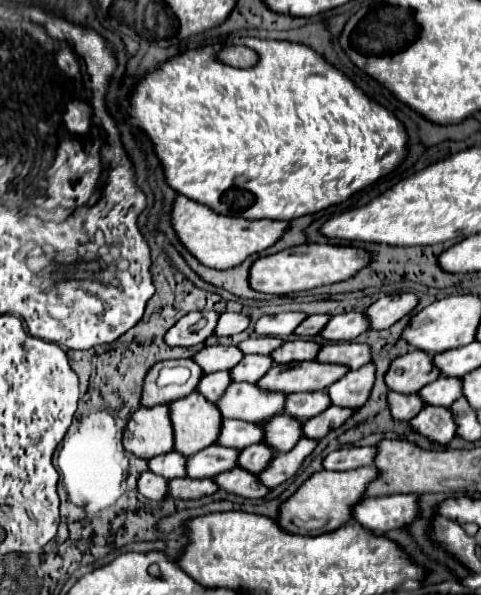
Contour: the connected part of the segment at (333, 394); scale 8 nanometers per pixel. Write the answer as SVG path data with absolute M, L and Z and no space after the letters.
M368 362L360 370L352 370L352 372L344 374L338 382L334 382L328 388L330 402L334 406L356 410L356 408L364 406L364 402L368 400L372 382L374 382L374 370L372 370L372 364Z

